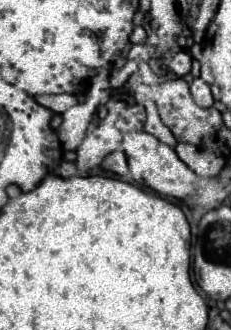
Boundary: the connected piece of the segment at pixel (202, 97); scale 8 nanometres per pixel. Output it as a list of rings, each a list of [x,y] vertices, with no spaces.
[[[199,77],[191,81],[191,95],[193,95],[195,103],[201,105],[201,107],[211,107],[213,105],[213,95],[209,91],[209,85]]]

